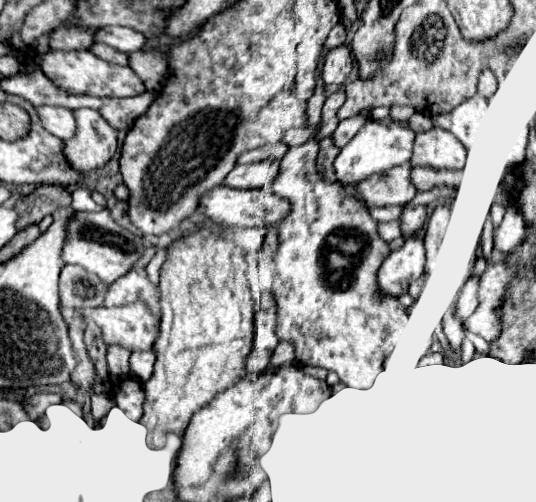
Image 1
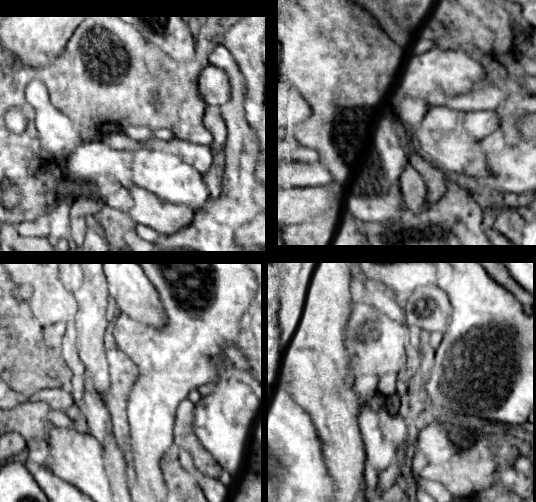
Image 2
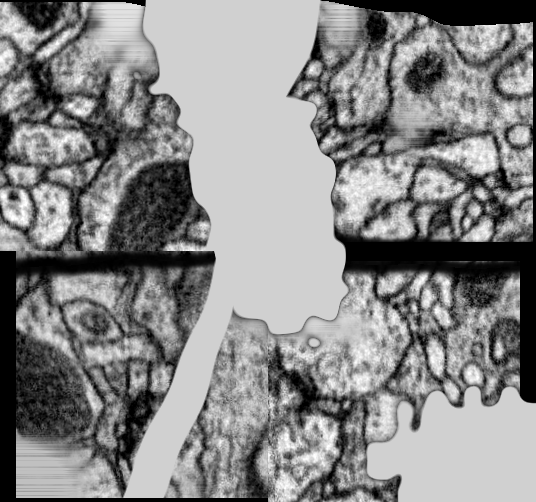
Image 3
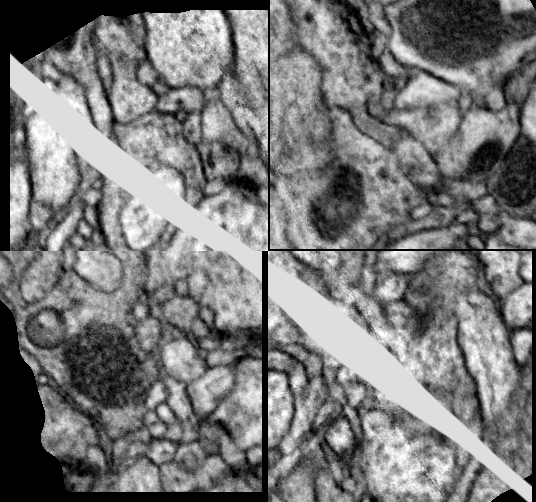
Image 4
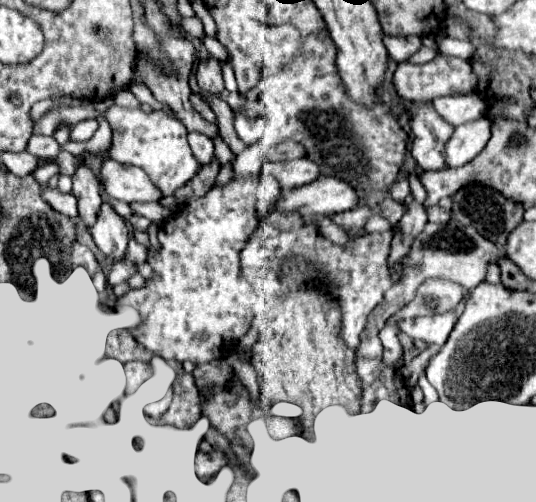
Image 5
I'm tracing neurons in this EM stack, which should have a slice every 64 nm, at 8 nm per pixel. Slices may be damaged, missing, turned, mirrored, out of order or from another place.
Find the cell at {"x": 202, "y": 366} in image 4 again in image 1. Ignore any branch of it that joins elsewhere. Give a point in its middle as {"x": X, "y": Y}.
{"x": 399, "y": 269}

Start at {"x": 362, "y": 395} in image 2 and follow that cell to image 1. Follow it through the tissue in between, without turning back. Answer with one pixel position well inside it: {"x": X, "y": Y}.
{"x": 142, "y": 362}

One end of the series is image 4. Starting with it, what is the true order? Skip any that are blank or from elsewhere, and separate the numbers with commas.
4, 5, 3, 1, 2

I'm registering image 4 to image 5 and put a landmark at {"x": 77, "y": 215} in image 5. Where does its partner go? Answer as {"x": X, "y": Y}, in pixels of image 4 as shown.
{"x": 157, "y": 381}

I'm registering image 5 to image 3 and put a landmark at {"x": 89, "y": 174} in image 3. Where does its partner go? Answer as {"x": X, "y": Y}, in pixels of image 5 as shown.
{"x": 399, "y": 111}

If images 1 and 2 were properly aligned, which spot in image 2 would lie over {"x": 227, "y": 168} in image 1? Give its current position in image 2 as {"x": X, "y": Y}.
{"x": 332, "y": 165}

